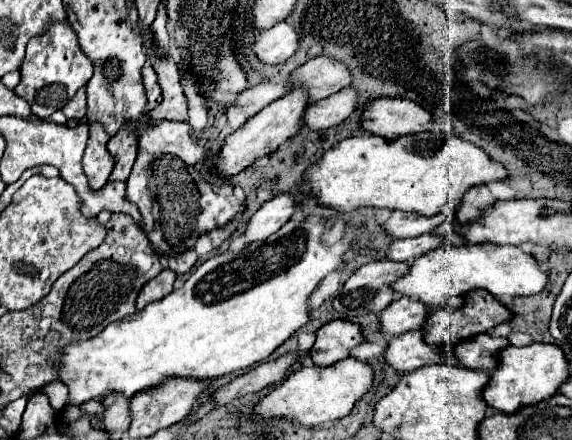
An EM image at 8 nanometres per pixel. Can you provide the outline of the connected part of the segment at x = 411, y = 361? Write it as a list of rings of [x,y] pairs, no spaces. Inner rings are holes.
[[[416,330],[390,340],[386,348],[386,362],[400,372],[412,372],[428,364],[446,364],[448,356],[444,356],[440,346],[426,344],[424,330]]]

